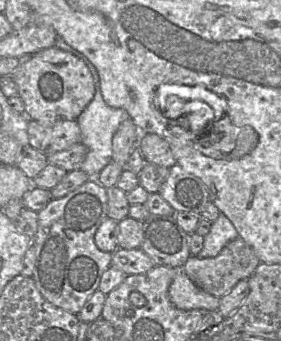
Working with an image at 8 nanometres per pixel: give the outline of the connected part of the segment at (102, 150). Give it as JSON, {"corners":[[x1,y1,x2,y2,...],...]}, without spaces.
{"corners":[[57,37,55,46,59,49,68,51,78,58,80,58,91,71,94,83,95,83,95,95,92,101,88,104,88,106,84,109,84,111,80,114,80,116,76,119,81,129,81,143,83,143,88,151,85,160,80,166,81,171,83,171,89,179,95,179,100,171,106,167,109,162,112,160,112,142,113,137,116,131,118,130,120,124,130,118,129,114,126,110,121,108,114,108,106,104,104,101,101,85,100,85,100,76,98,74,97,69,91,63,91,61,81,52,70,46,63,38]]}

